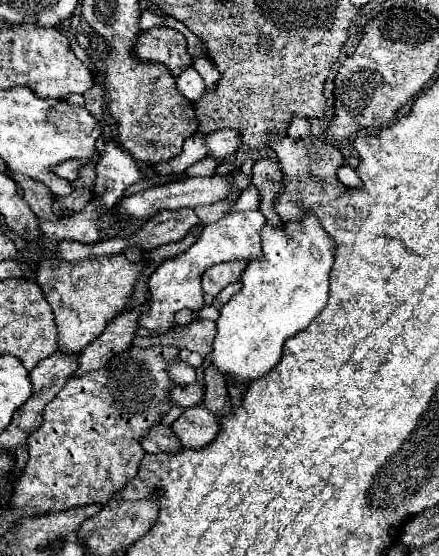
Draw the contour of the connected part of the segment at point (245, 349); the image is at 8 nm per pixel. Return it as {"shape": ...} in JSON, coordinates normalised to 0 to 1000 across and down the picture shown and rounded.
{"shape":[[[692,385],[683,399],[642,399],[629,410],[606,403],[597,410],[597,453],[601,464],[569,471],[551,489],[551,522],[501,554],[501,572],[492,576],[497,601],[483,615],[483,633],[474,640],[478,655],[515,683],[528,683],[538,691],[565,691],[615,669],[638,651],[647,615],[692,594],[720,572],[720,565],[738,558],[747,543],[747,496],[761,471],[761,435],[733,414],[715,385]]]}

